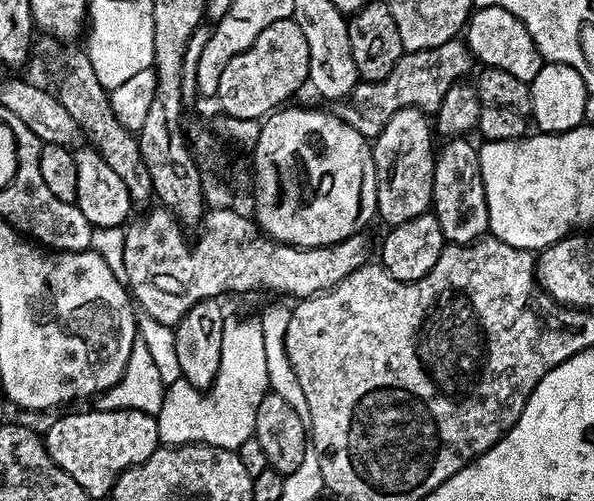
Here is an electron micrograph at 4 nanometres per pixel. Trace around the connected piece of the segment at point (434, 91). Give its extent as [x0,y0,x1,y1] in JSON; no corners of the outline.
[338,40,474,139]

